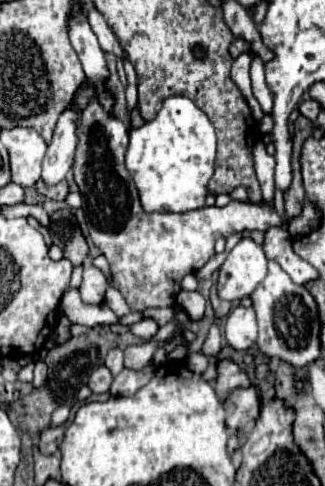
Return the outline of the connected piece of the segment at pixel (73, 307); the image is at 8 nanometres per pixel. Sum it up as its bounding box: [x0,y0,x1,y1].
[64,290,120,328]

